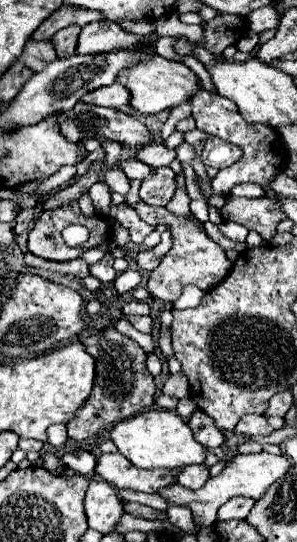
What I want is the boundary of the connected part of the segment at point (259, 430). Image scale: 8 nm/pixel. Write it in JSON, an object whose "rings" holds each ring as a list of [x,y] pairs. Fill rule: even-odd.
{"rings":[[[246,415],[238,421],[236,433],[244,437],[258,437],[258,435],[270,435],[274,429],[270,427],[268,419],[264,415]]]}

